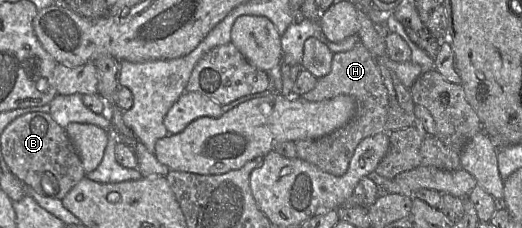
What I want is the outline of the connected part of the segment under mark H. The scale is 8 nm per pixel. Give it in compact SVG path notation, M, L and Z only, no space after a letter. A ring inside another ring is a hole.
M360 41L349 51L334 53L330 73L319 78L315 87L301 97L318 102L339 95L348 95L355 99L356 111L353 117L345 125L327 135L295 142L297 158L337 177L346 173L354 151L363 139L386 132L388 91L375 58Z

